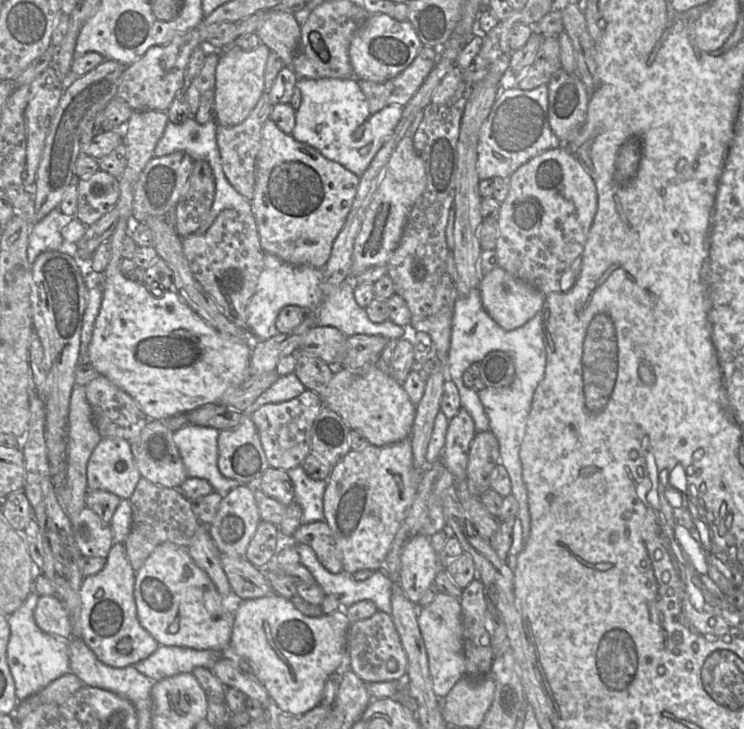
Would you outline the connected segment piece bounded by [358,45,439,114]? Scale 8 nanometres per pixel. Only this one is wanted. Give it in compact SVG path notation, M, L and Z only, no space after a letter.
M423 45L412 63L394 78L381 83L358 79L370 113L374 114L394 103L404 106L422 86L438 57L439 51Z

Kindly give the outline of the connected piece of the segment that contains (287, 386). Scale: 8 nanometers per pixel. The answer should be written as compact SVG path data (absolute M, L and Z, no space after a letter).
M295 372L280 376L251 405L249 405L243 413L251 415L265 404L291 400L302 394L305 390L306 388L300 382Z

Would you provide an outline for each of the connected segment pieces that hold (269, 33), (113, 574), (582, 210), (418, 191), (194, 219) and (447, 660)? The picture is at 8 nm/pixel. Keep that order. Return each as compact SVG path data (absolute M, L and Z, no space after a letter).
M269 9L264 12L264 19L256 34L271 51L291 67L301 37L301 26L294 13Z
M124 543L114 544L106 557L104 568L95 575L84 577L82 581L79 638L98 660L110 667L133 666L148 658L160 646L138 620L134 597L135 581L136 572Z
M561 145L548 149L520 166L510 176L510 189L497 217L499 236L495 251L498 266L544 295L569 291L581 270L582 255L597 212L597 189L580 160Z
M404 136L392 152L366 209L354 241L350 278L348 279L357 277L371 266L387 265L401 240L409 212L416 200L423 194L426 184L425 164L414 148L413 139Z
M195 160L188 190L176 205L176 232L182 238L196 233L215 197L215 179L209 163Z
M438 592L429 605L422 608L418 605L418 625L427 651L433 691L439 698L444 698L465 676L460 599Z

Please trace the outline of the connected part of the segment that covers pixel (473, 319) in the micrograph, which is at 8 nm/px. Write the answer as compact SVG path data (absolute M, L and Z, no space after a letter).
M478 288L465 297L458 297L454 305L450 348L447 360L447 377L462 379L463 373L474 362L481 362L491 351L507 353L515 369L512 383L505 389L484 388L477 395L489 419L490 431L499 443L499 463L502 464L511 481L511 494L518 503L517 517L522 525L522 546L530 533L530 515L527 490L522 478L520 448L526 431L526 422L531 409L534 392L542 380L546 367L546 350L543 337L543 314L536 314L523 326L505 331L488 315L482 305Z

